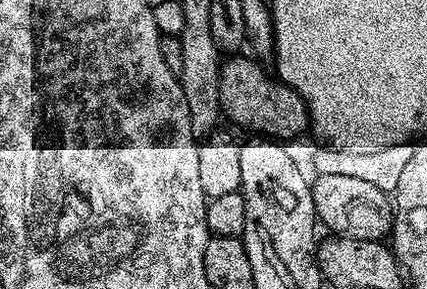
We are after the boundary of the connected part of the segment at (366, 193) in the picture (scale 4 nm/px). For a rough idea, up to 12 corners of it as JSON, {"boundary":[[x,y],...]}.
{"boundary":[[373,179],[312,182],[319,225],[337,238],[387,239],[394,202]]}

